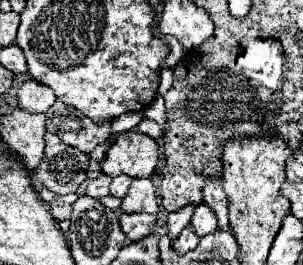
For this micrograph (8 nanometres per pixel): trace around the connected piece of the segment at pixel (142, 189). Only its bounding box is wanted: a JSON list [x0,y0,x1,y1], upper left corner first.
[120,177,158,215]

